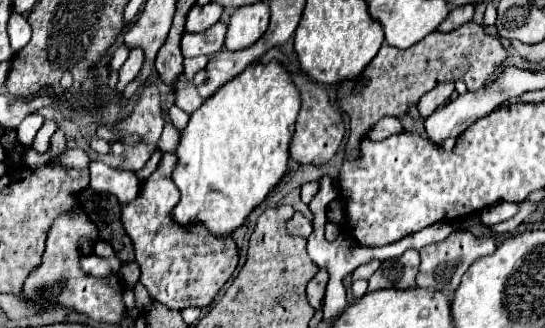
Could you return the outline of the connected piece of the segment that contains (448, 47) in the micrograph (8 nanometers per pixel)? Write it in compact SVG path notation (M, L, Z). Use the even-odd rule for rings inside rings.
M474 22L462 24L460 28L446 34L434 30L422 42L406 48L404 52L384 44L372 62L364 68L364 72L354 78L354 82L342 82L338 88L338 104L350 116L350 140L344 150L344 158L358 160L360 144L364 138L368 138L368 132L376 126L378 120L386 116L406 116L410 106L418 104L418 100L436 84L446 80L464 80L470 92L480 90L496 74L496 68L506 62L506 58L508 50L502 46L500 38L486 34L484 28ZM462 56L470 62L470 70L464 76L458 70Z

